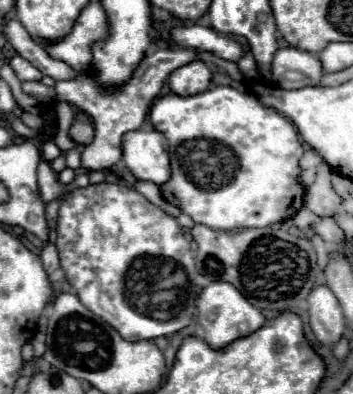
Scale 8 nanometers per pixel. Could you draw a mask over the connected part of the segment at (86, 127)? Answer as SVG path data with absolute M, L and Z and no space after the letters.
M78 115L78 117L76 117L76 121L74 121L72 127L70 127L70 137L72 137L76 143L80 143L80 145L92 143L92 139L94 139L94 127L92 127L92 123L88 121L88 117L84 117L84 115Z

